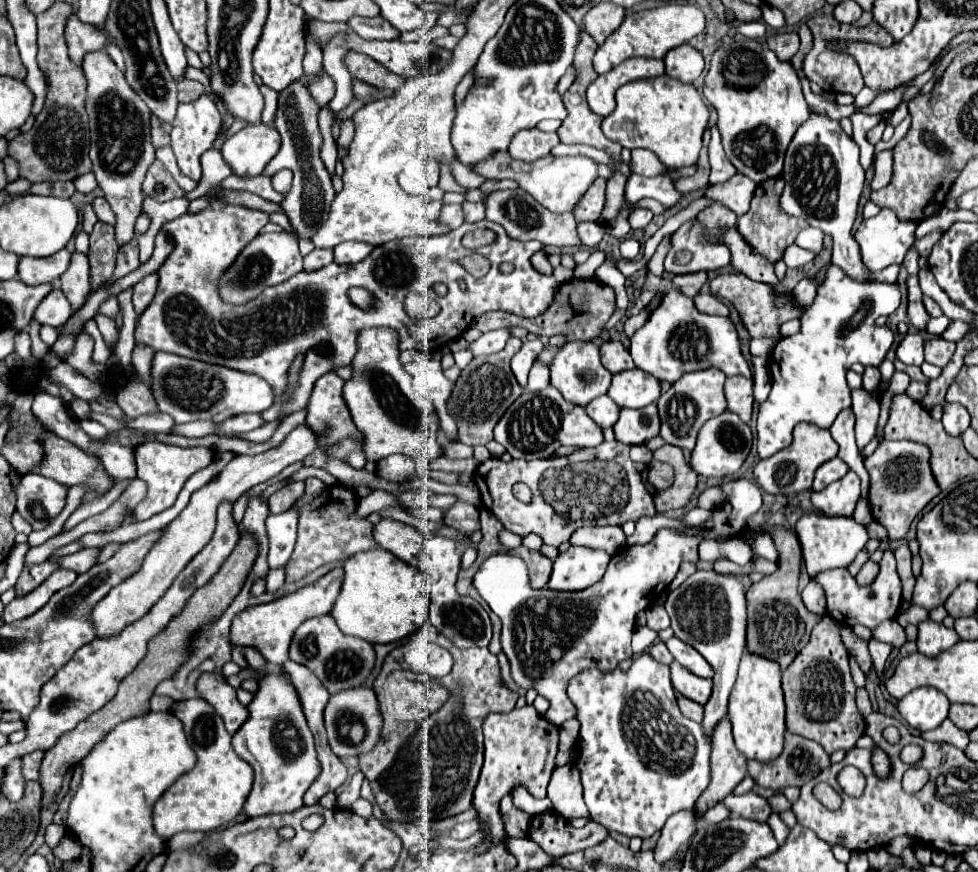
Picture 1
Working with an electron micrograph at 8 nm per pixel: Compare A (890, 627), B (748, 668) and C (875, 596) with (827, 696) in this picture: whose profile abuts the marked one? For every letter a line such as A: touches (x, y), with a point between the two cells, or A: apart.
A: apart
B: touches (784, 700)
C: touches (834, 619)

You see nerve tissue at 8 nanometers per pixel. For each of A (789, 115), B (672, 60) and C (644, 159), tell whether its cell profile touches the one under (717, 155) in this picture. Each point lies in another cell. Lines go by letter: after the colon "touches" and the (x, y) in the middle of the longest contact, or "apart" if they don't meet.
A: touches (724, 151)
B: apart
C: apart

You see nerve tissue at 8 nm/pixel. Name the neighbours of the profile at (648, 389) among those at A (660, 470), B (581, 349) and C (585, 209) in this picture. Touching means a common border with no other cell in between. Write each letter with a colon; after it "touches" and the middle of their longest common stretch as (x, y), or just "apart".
A: apart
B: touches (610, 383)
C: apart

